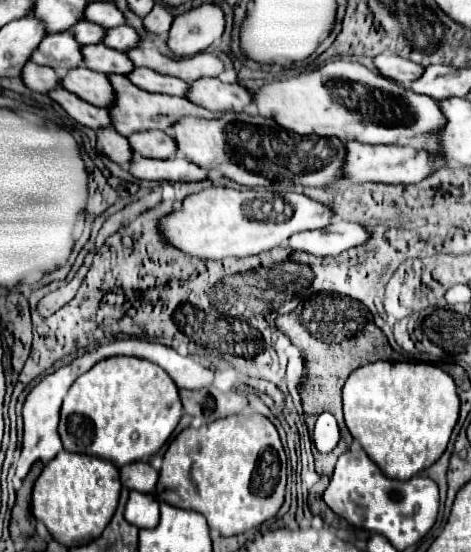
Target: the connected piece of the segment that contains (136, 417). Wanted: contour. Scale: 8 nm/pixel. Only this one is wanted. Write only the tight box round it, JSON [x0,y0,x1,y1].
[60,356,182,468]

